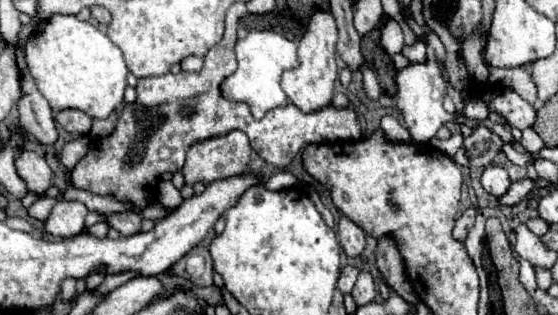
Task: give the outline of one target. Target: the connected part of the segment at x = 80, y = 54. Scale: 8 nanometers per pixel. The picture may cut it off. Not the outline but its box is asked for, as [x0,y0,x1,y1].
[24,16,128,120]

